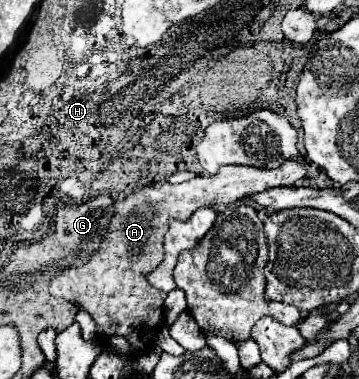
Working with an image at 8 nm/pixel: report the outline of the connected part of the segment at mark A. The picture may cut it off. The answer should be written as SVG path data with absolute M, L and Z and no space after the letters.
M286 161L278 169L226 165L216 175L194 177L180 185L154 183L150 187L134 189L130 195L114 203L114 217L110 217L108 231L88 263L58 271L50 281L50 293L54 297L64 297L66 301L76 301L96 321L96 335L100 339L124 337L132 345L132 355L138 357L154 347L154 337L164 321L166 293L154 289L146 281L146 275L162 263L162 241L170 217L176 221L188 221L200 207L228 205L272 187L292 187L304 175L306 169L298 161Z

